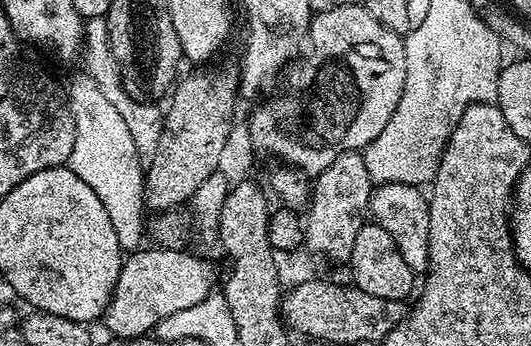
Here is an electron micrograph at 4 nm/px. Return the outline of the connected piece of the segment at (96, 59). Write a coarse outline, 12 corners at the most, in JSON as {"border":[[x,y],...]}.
{"border":[[105,17],[86,21],[87,75],[126,122],[142,162],[158,154],[165,113],[126,94]]}

